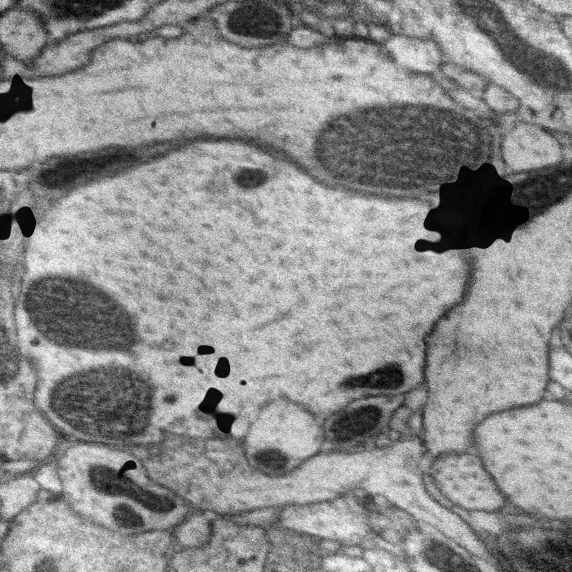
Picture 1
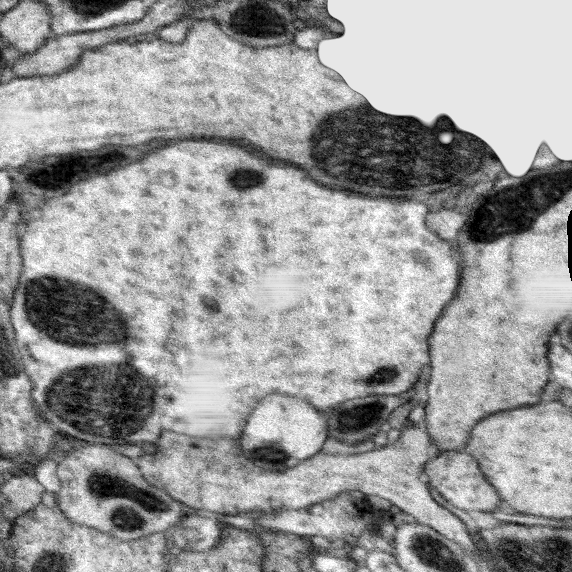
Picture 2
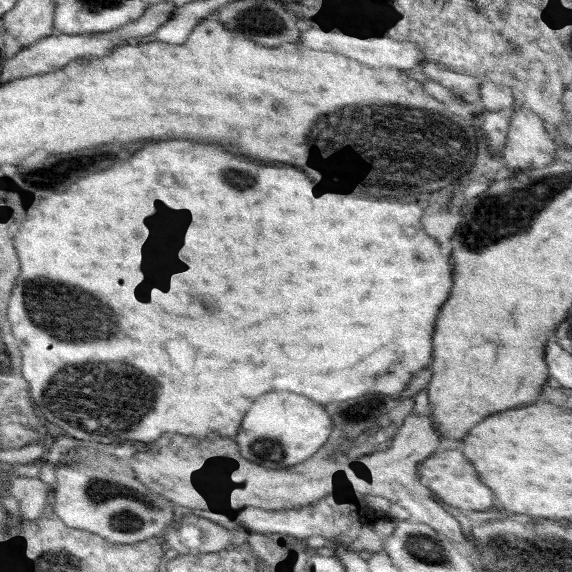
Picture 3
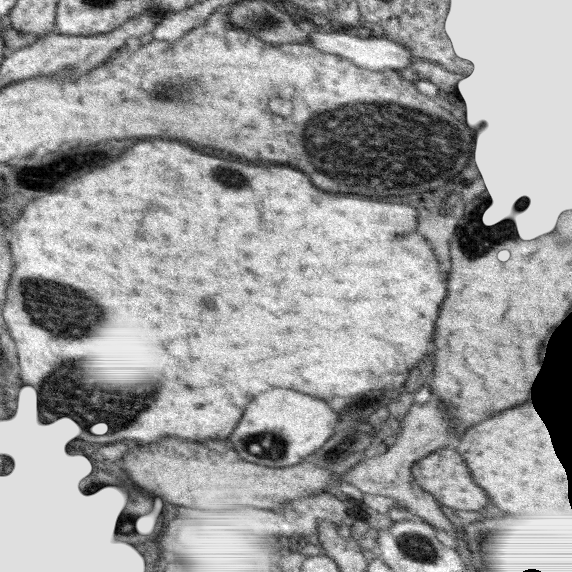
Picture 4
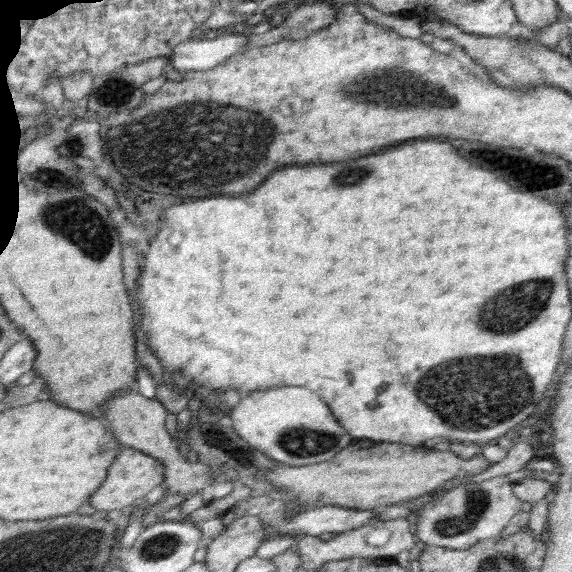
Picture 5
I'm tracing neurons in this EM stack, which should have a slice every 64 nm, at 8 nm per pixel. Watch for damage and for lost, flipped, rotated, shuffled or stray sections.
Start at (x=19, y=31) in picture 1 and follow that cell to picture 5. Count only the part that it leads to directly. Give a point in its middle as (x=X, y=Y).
(x=535, y=7)

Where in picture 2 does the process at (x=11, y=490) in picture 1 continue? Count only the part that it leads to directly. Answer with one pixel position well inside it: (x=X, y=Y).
(x=24, y=492)

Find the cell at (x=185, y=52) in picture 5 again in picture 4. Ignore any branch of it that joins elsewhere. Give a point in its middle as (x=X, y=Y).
(x=381, y=53)

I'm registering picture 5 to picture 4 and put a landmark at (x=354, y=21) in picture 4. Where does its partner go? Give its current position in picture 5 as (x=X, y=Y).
(x=217, y=21)

